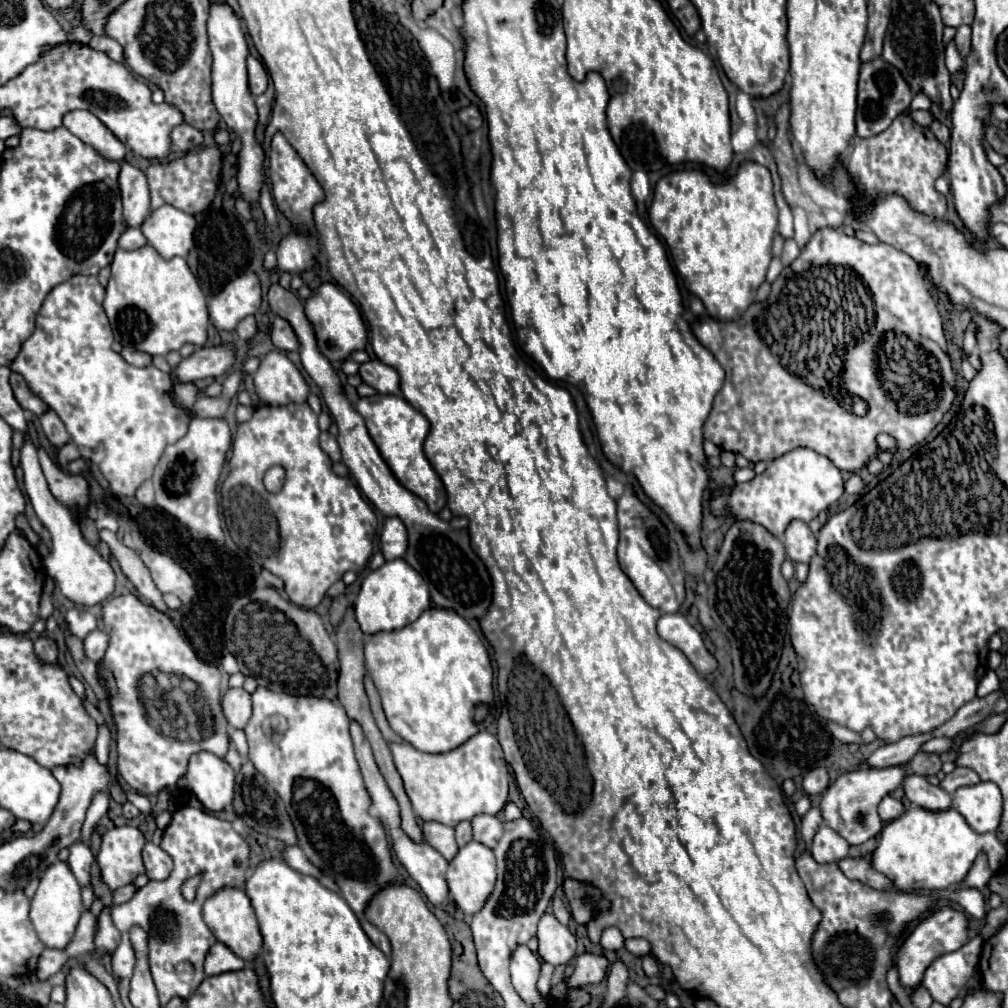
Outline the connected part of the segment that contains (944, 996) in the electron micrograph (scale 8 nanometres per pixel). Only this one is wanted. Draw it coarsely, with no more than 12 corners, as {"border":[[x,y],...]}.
{"border":[[982,938],[928,966],[922,986],[948,1006],[980,960]]}

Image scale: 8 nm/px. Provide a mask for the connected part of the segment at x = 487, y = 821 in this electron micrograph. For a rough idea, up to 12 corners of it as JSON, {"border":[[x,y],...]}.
{"border":[[478,814],[472,820],[474,840],[494,848],[502,836],[498,816]]}

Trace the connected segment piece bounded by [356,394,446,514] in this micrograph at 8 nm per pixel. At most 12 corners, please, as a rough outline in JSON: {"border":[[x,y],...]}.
{"border":[[402,396],[360,398],[382,458],[438,514],[446,490],[424,454],[428,420]]}

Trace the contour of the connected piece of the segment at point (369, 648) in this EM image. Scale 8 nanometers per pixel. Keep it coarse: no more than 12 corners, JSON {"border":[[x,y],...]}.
{"border":[[432,606],[364,644],[390,728],[450,752],[490,724],[492,664]]}

